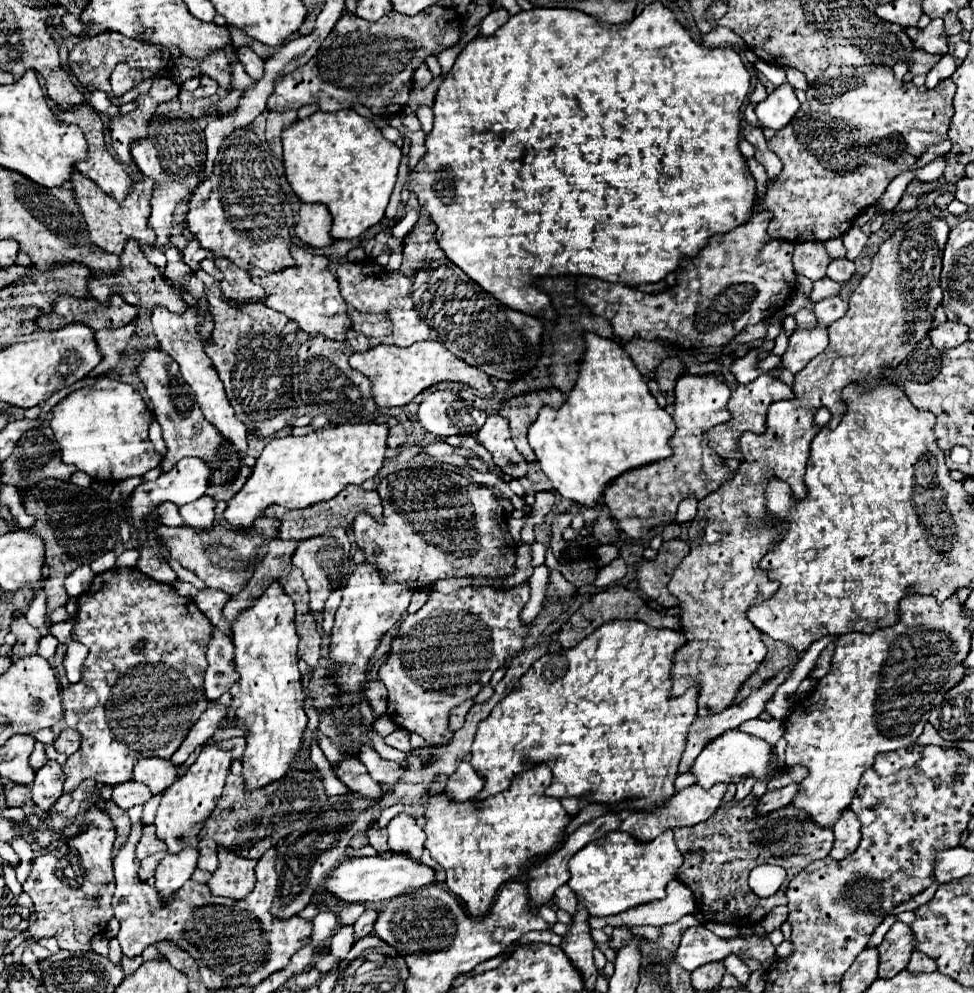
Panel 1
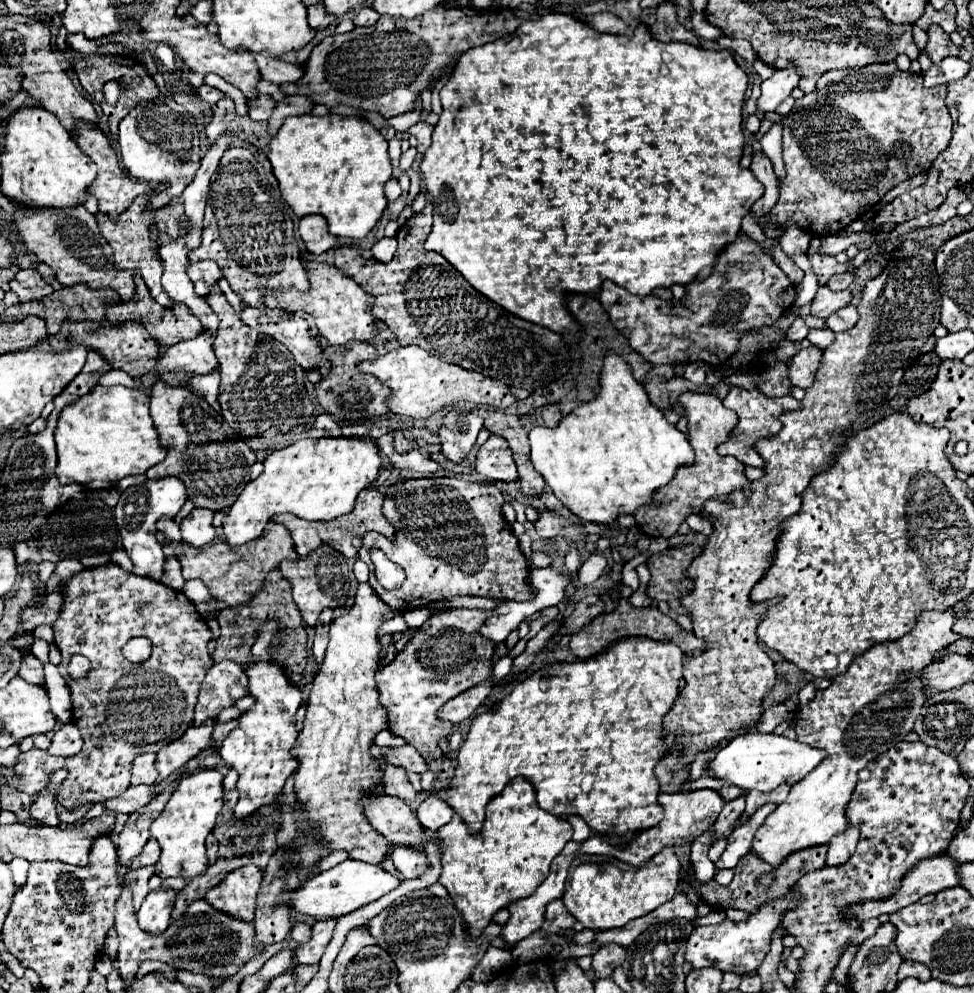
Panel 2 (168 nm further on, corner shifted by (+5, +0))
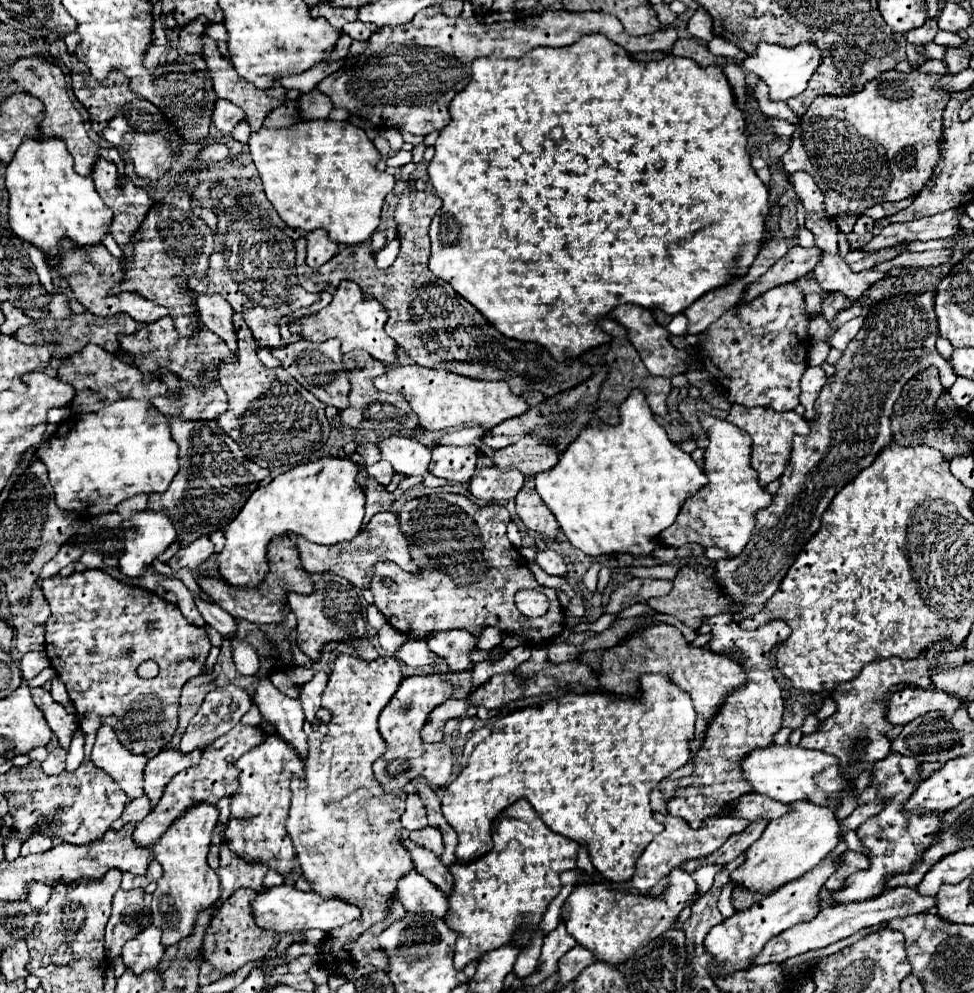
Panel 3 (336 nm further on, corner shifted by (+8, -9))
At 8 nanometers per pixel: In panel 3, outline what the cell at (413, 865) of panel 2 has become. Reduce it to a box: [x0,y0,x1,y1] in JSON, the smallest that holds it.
[398,869,446,917]

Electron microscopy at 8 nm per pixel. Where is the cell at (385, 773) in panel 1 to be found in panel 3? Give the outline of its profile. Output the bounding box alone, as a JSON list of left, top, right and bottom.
[400,793,428,831]

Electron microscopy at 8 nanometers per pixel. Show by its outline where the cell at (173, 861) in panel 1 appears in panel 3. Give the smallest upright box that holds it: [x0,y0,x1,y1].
[122,925,164,975]

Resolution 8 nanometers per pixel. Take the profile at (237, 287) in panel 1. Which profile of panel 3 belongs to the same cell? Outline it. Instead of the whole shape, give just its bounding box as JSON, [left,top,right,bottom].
[270,339,350,409]

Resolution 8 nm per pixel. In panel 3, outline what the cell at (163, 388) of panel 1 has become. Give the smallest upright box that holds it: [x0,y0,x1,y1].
[148,415,270,543]

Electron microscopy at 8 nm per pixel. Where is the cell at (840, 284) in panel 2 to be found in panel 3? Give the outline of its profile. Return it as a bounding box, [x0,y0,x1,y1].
[822,293,852,321]

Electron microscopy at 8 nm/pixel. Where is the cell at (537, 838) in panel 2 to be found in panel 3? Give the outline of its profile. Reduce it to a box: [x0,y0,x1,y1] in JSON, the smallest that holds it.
[446,799,578,971]

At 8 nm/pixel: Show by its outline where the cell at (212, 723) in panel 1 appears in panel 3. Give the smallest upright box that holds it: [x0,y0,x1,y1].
[144,749,202,805]

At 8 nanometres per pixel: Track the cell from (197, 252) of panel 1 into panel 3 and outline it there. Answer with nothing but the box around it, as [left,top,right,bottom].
[196,293,236,351]

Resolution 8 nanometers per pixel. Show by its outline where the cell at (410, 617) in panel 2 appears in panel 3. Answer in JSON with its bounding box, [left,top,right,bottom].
[424,629,478,671]

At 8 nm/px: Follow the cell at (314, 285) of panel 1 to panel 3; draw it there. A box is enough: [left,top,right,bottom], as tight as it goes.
[288,281,396,363]

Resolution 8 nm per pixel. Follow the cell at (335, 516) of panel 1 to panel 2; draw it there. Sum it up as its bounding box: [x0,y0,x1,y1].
[289,488,395,558]

